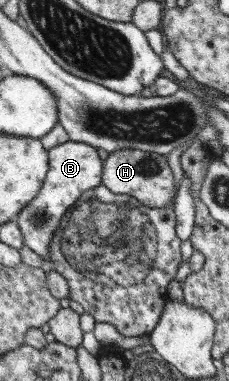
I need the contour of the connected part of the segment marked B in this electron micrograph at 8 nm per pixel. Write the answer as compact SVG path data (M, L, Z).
M68 140L49 149L48 155L49 170L41 191L16 217L25 245L40 255L43 261L42 269L46 273L53 270L49 247L60 221L85 191L101 185L103 176L103 160L97 149L91 145Z

